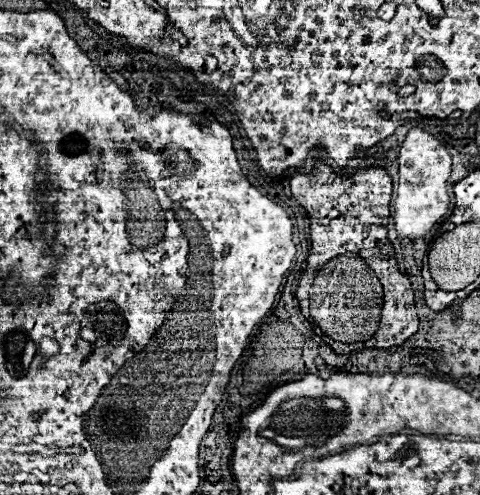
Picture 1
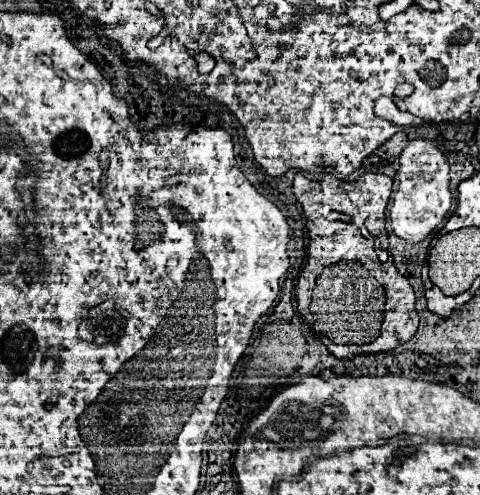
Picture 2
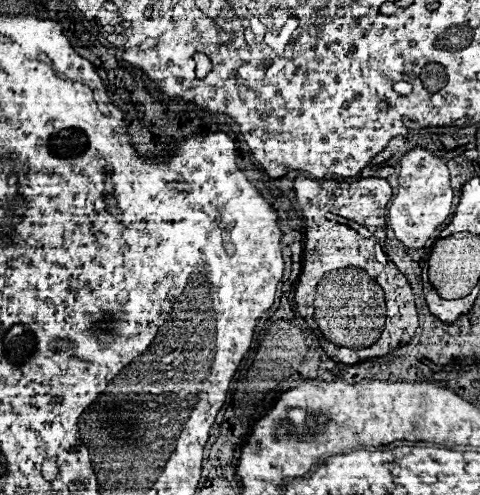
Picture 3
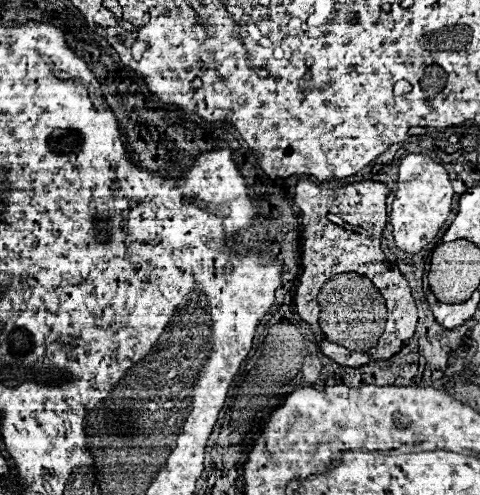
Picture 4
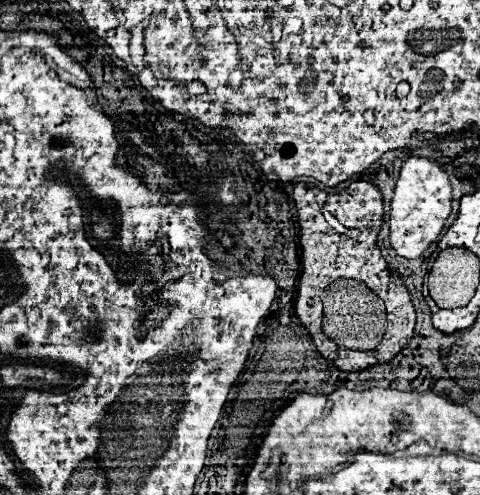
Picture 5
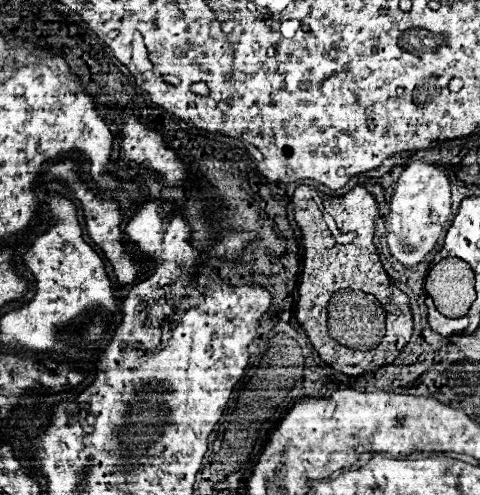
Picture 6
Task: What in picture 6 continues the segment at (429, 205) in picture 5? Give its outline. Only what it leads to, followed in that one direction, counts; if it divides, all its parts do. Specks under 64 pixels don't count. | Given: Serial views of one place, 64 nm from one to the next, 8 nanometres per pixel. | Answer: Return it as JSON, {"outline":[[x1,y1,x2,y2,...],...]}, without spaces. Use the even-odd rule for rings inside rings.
{"outline":[[420,160,412,162,398,178,394,194,390,198,390,214,386,218,386,242,390,256,402,266,422,264,424,258,436,248,438,238,442,234,444,222,450,216,450,182,432,164,424,164]]}

